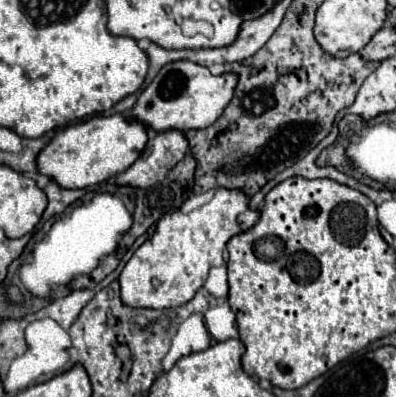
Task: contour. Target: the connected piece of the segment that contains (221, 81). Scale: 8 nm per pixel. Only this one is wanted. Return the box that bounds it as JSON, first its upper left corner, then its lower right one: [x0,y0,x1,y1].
[129,60,239,132]

